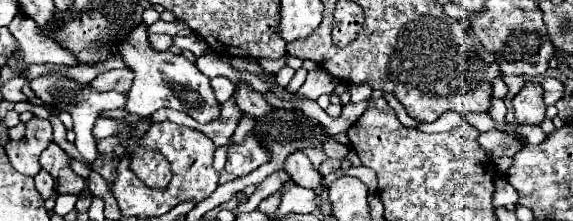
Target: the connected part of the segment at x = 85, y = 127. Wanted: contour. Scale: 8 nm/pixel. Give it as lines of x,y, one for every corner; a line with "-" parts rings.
48,74
42,78
36,78
30,82
32,90
36,92
36,96
46,102
46,104
54,104
58,110
66,110
72,114
74,120
74,132
76,132
76,148
82,154
82,158
86,158
88,162
94,162
98,156
96,150
96,140
92,136
92,126
96,122
96,116
100,110
110,110
110,108
124,108
128,102
128,94
120,94
120,92
92,92
86,88
80,88
80,84
76,84
74,80
68,80
60,74

